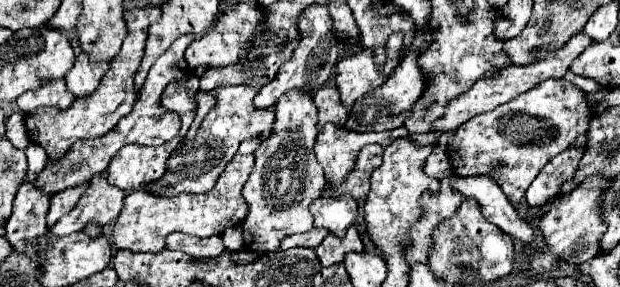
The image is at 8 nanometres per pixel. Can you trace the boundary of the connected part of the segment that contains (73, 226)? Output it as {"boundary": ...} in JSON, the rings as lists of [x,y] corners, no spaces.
{"boundary":[[[95,175],[77,207],[69,215],[63,215],[53,227],[49,227],[49,239],[59,239],[81,231],[89,223],[97,223],[99,227],[113,223],[123,207],[123,197],[125,191],[111,187],[103,175]]]}

